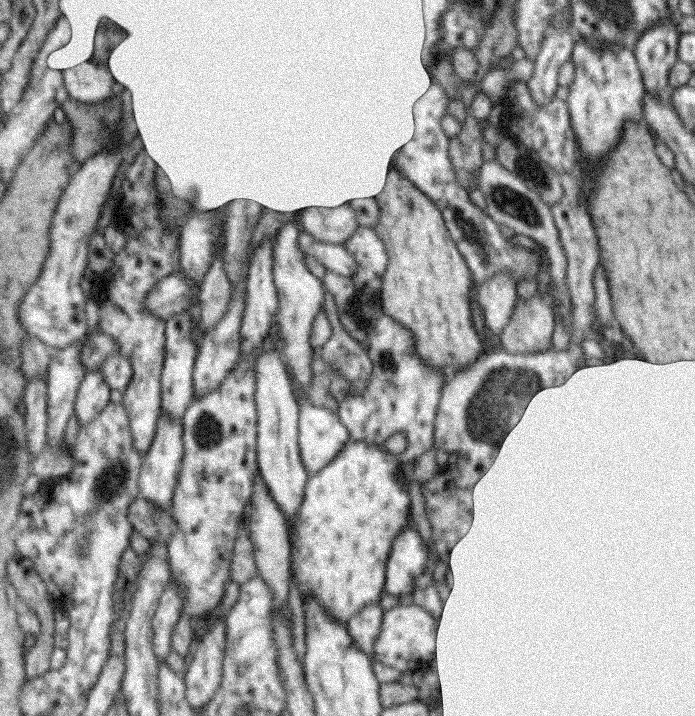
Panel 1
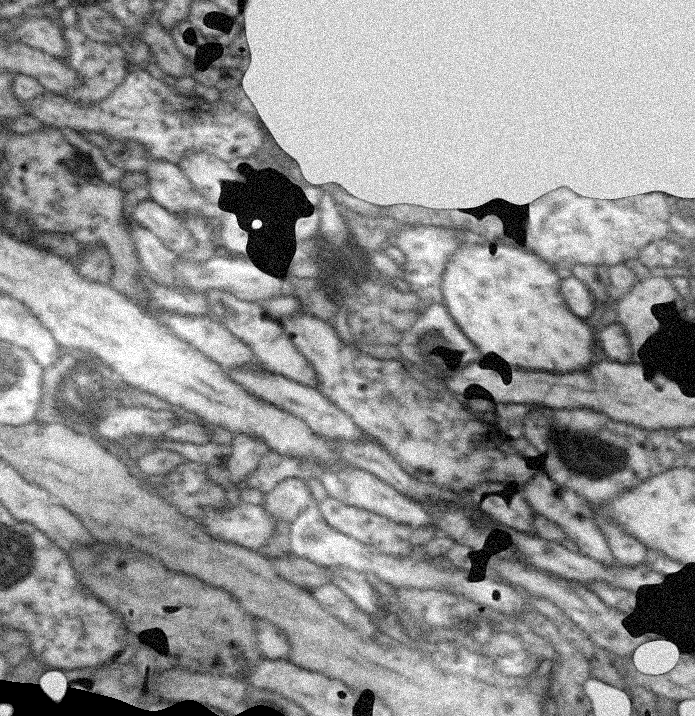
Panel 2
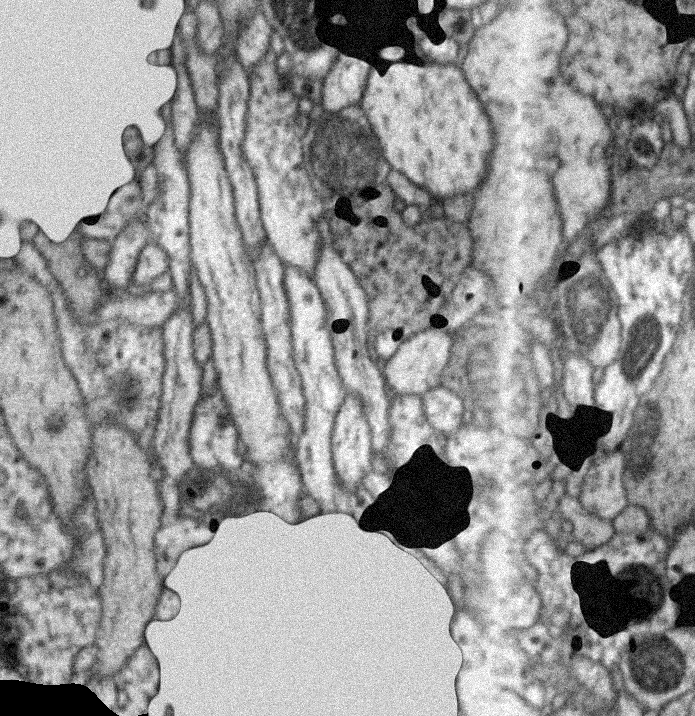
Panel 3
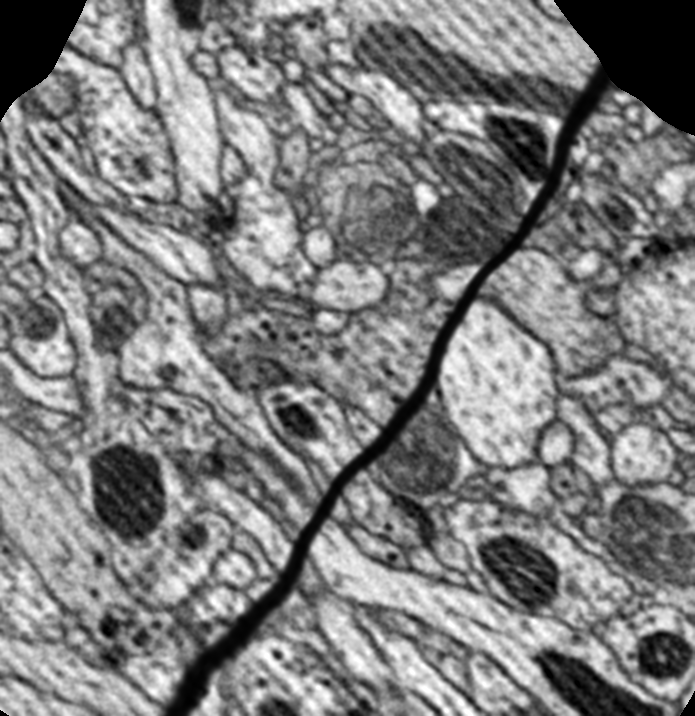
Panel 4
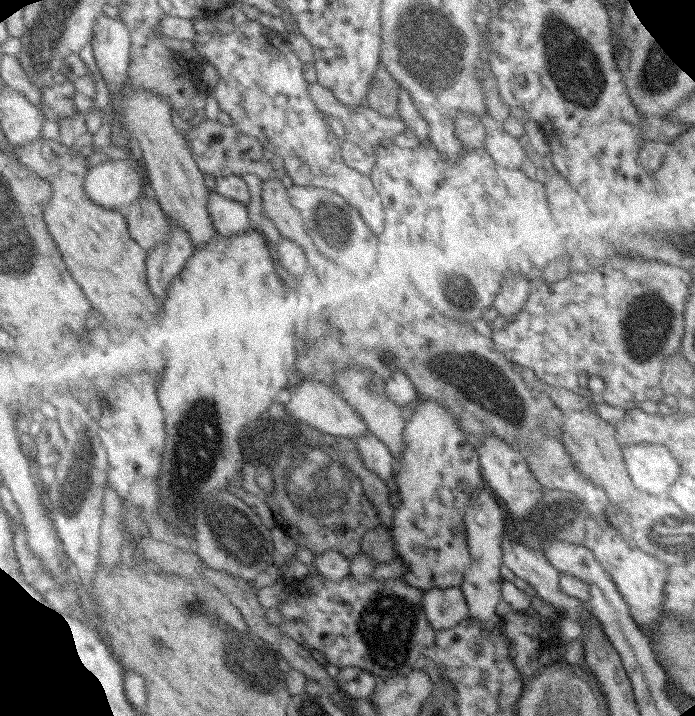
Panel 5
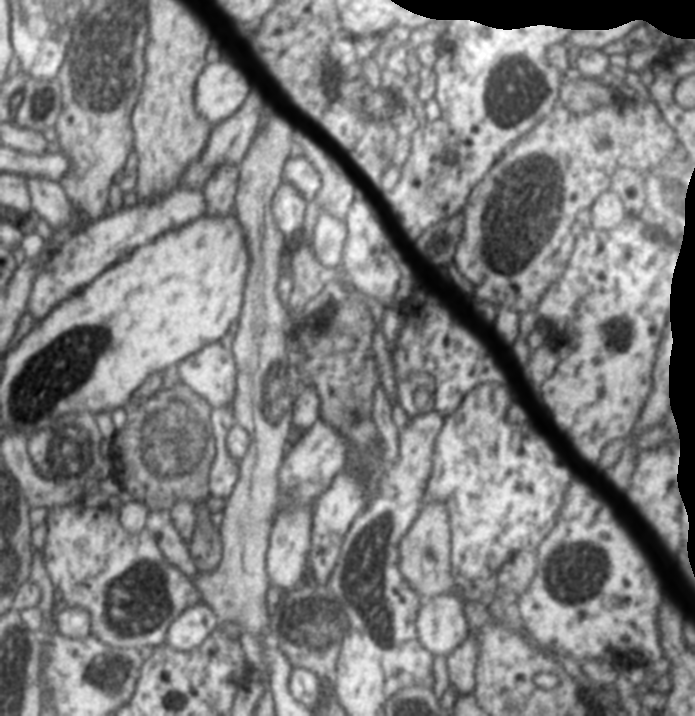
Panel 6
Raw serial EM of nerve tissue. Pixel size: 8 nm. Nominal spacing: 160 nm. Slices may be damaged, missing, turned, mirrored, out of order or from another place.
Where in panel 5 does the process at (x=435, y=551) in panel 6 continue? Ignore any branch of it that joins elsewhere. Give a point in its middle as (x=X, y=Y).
(x=663, y=529)

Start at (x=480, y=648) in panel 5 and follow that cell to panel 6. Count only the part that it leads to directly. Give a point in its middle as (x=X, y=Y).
(x=179, y=695)

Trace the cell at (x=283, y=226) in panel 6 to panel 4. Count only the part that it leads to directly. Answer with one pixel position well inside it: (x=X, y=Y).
(x=554, y=447)

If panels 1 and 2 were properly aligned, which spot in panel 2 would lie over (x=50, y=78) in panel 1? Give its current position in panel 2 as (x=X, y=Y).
(x=0, y=432)

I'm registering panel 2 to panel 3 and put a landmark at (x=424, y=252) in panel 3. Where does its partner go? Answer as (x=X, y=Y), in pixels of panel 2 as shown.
(x=373, y=254)

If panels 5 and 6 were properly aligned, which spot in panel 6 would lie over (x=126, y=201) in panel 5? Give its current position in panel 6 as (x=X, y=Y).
(x=227, y=105)

